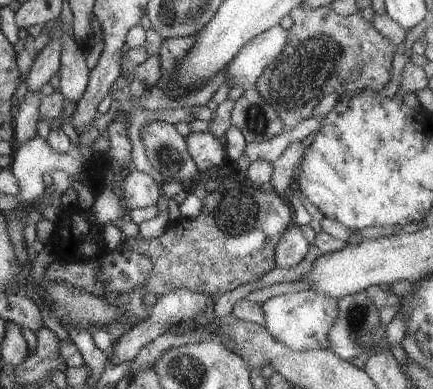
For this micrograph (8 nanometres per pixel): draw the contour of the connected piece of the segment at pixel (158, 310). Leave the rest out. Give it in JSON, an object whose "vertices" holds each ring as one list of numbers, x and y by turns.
{"vertices":[[175,288,175,290,159,296,155,306,149,311,150,315,146,319,138,321,114,342,112,352,108,356,109,367,117,366,123,362,133,361,143,346,147,346,149,342,153,342,155,338,161,336,164,332,170,331,173,327,175,328,177,324,185,320,191,320,199,312,204,312,207,302,209,302,209,298,207,298,206,294,191,292,187,288]]}

